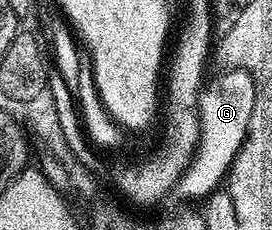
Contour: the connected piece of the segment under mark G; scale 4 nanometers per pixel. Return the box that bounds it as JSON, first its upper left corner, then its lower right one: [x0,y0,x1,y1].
[173,69,255,200]

